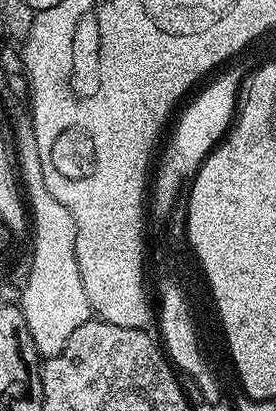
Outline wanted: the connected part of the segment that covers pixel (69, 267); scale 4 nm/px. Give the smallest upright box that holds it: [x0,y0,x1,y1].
[20,166,92,359]

